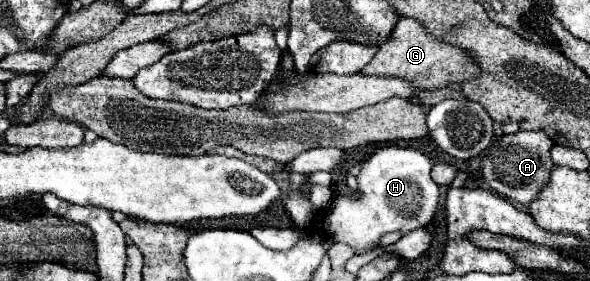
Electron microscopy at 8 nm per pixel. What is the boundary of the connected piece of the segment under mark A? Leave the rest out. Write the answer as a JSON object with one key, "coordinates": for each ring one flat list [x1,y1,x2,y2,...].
{"coordinates":[[520,130,516,134,494,138,494,142,482,152,482,180,490,186,490,190,512,200,514,204,530,204,532,200,540,198,540,188,548,184,548,176,554,170,554,162,550,158,552,146,554,142,546,132]]}

